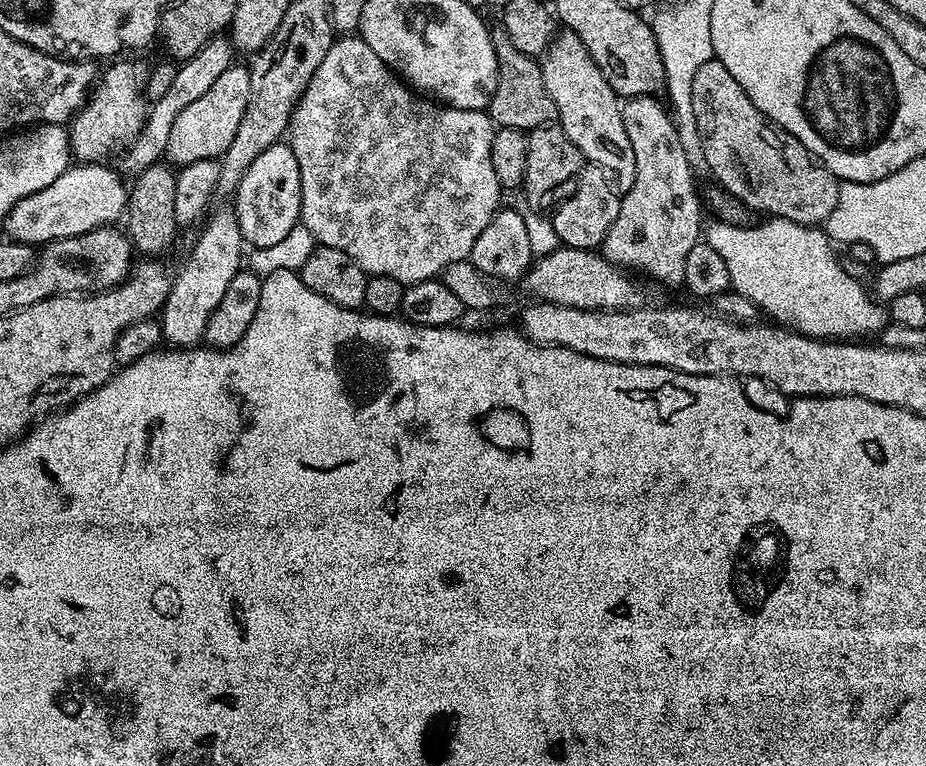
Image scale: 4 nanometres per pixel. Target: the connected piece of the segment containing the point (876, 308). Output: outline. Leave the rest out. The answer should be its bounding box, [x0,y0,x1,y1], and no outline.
[760,217,889,339]

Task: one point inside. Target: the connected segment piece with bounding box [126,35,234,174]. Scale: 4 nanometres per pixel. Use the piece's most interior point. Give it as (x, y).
(193, 77)

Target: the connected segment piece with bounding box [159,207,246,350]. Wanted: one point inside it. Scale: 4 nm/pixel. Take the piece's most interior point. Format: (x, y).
(220, 251)

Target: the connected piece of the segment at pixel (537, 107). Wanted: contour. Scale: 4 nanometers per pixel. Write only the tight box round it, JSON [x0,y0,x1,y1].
[486,27,557,133]

